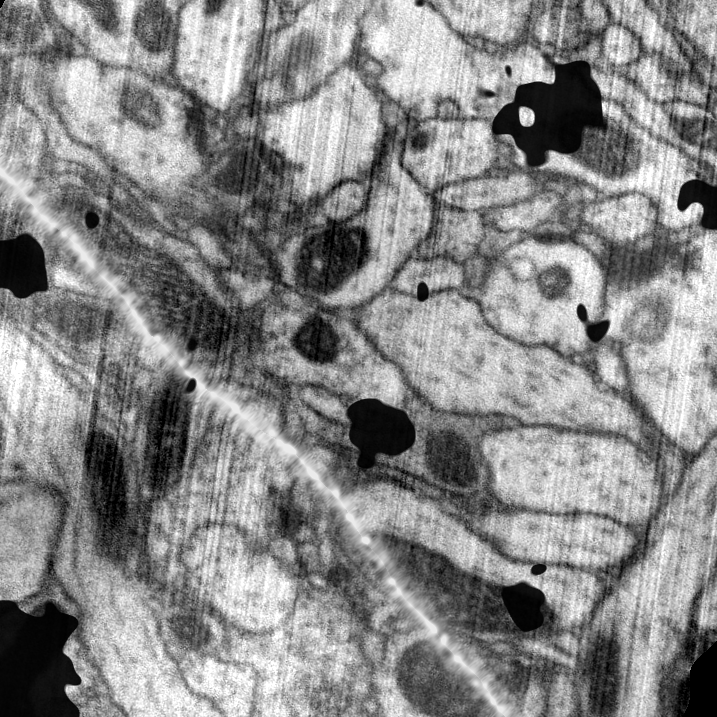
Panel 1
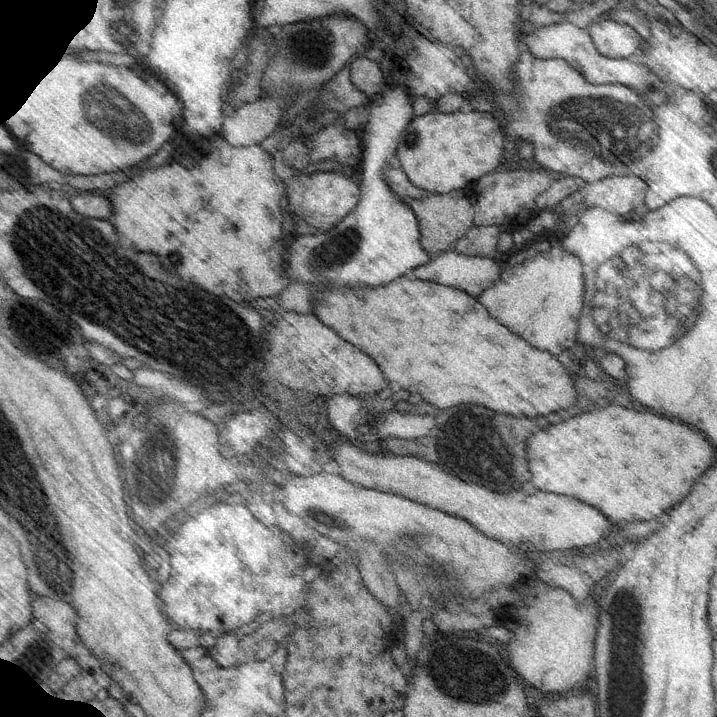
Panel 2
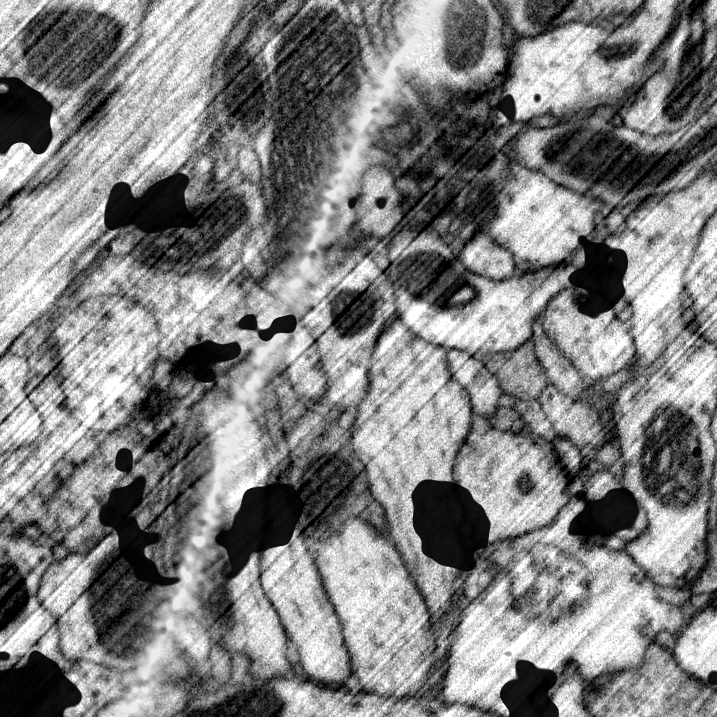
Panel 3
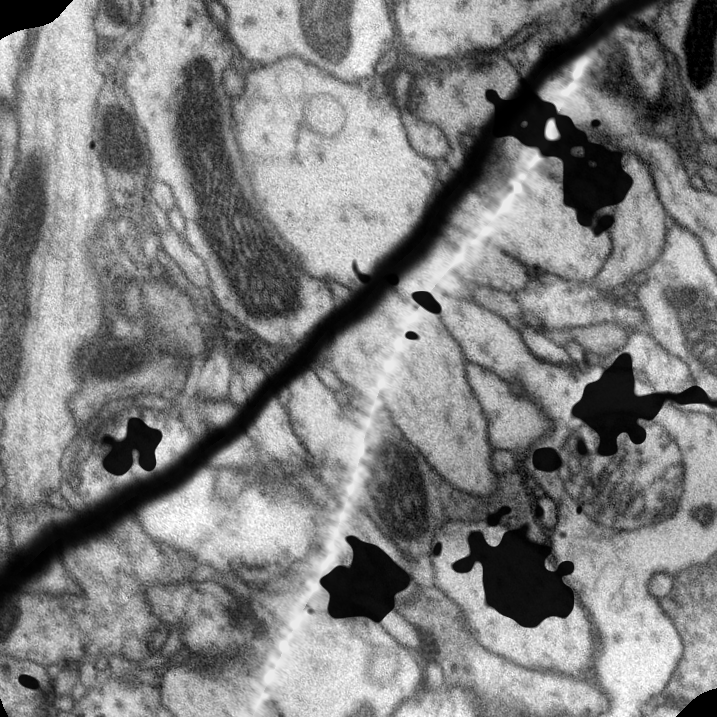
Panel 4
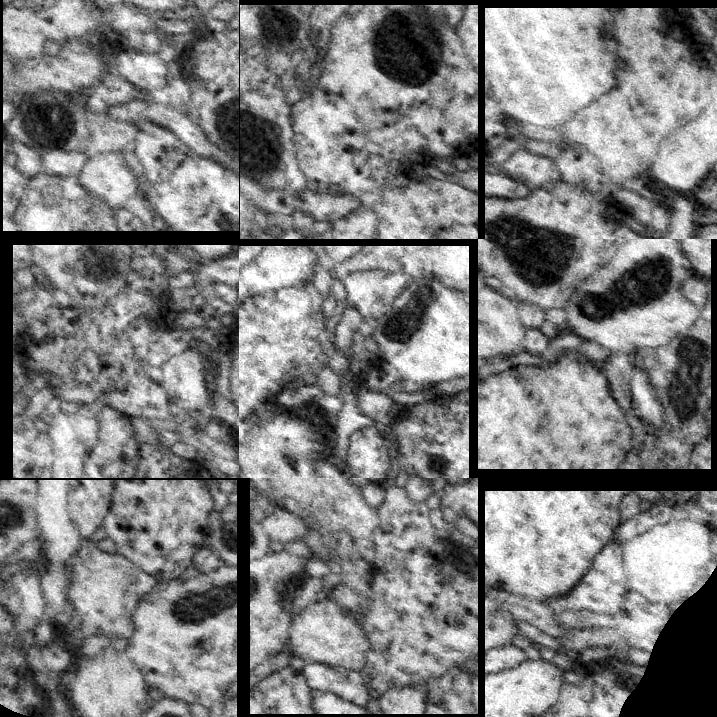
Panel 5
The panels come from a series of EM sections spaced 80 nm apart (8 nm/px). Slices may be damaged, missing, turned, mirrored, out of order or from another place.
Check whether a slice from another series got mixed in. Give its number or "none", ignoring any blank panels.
5

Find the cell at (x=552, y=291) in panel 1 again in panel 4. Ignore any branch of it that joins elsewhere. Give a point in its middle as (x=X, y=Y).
(x=515, y=422)

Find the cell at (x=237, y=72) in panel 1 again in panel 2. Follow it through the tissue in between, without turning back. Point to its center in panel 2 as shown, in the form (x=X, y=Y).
(x=206, y=19)

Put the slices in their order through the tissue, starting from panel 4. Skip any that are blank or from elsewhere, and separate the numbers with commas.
4, 2, 3, 1

